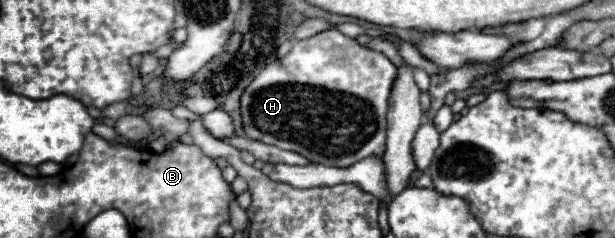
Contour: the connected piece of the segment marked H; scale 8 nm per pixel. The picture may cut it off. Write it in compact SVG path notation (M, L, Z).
M325 30L307 40L295 42L285 58L269 64L269 68L263 68L261 76L249 84L241 96L243 130L253 140L297 152L315 164L349 168L369 156L381 158L385 152L387 132L385 116L395 80L397 66L383 52L369 50L355 38L337 30Z

